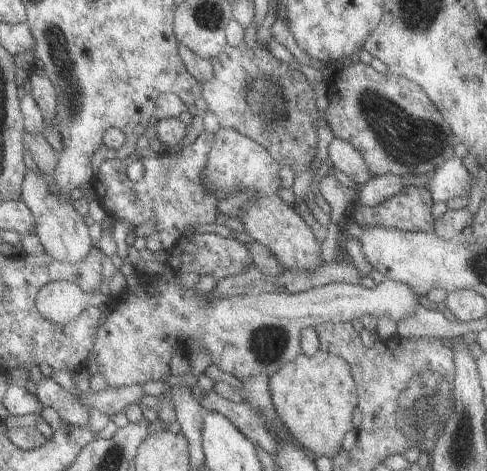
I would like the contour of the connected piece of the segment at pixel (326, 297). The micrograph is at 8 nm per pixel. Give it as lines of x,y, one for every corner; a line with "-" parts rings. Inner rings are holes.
169,269
156,276
144,276
137,288
128,290
125,302
121,300
113,310
107,309
104,312
88,361
97,362
98,375
102,375
110,387
144,384
149,380
165,381
169,358
177,350
187,354
193,351
207,352
212,364
219,370
233,374
241,381
259,374
270,377
300,353
303,328
316,327
325,322
351,322
365,315
375,318
388,316
393,322
398,323
403,318
411,316
420,305
419,294
415,294
409,286
389,279
385,279
373,289
360,284
335,283
295,294
268,292
258,295
235,295
229,298
209,298
209,293
199,294
194,288
179,285
178,277
175,271
171,272

